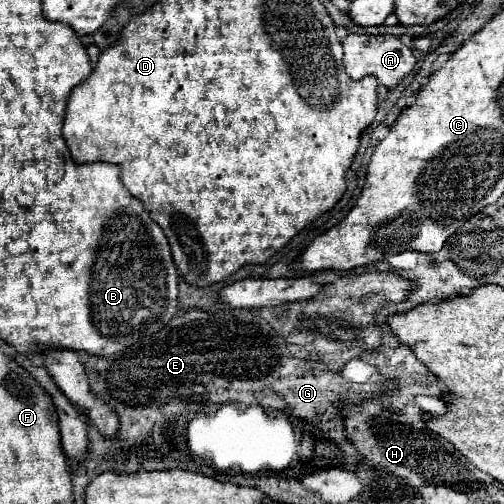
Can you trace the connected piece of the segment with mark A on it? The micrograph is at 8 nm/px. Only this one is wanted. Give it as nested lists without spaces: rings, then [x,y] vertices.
[[[347,35],[343,41],[343,61],[345,61],[345,71],[351,79],[359,81],[367,75],[373,75],[379,79],[381,85],[385,85],[387,89],[393,89],[395,85],[399,85],[409,73],[413,73],[417,59],[413,55],[413,51],[399,39],[393,35]]]

